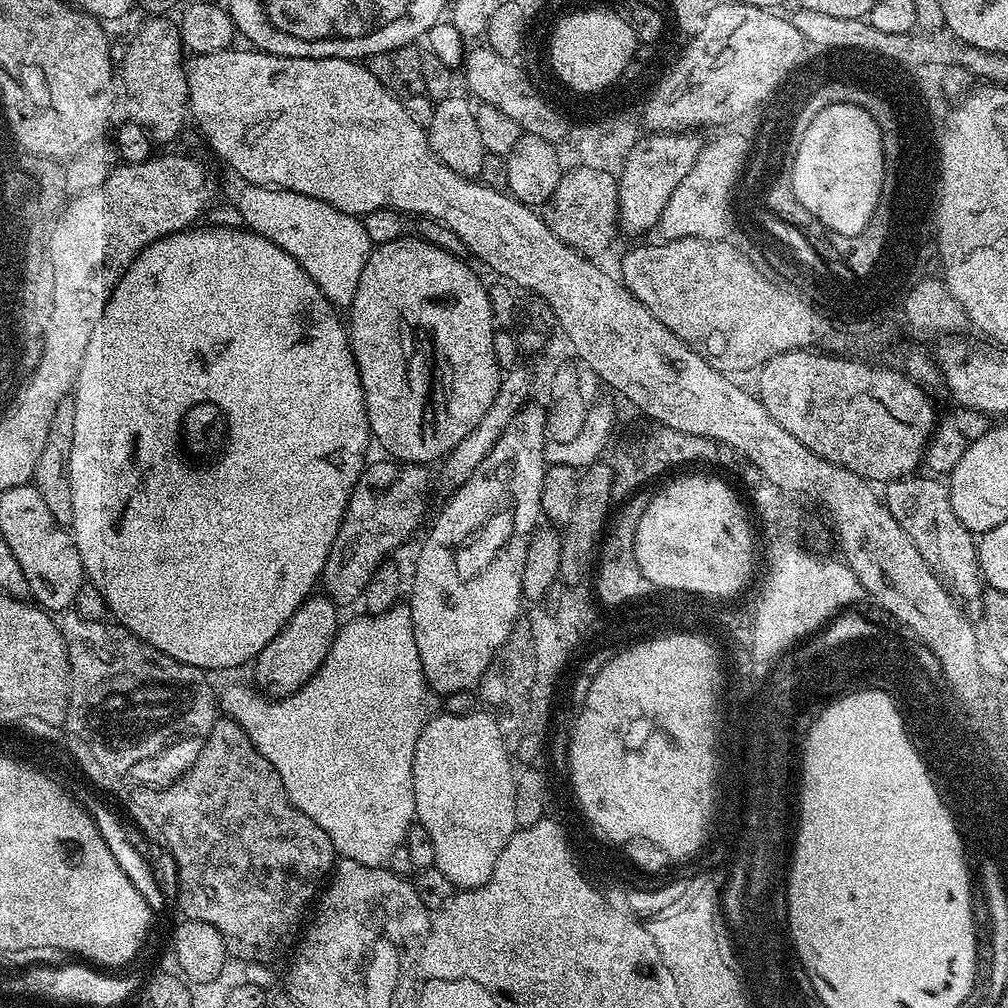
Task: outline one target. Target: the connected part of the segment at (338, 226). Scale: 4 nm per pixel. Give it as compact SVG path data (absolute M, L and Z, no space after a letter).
M260 184L243 185L241 189L236 203L245 227L294 257L333 305L340 308L351 305L358 280L374 247L363 221L321 199L297 191L262 187Z

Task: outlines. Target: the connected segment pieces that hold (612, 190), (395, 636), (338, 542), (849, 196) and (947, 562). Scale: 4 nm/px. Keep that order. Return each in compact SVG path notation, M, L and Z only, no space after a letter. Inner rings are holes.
M574 168L565 171L543 209L546 226L550 226L550 230L554 230L554 234L575 252L600 258L611 246L612 239L618 236L617 183L613 173L602 170Z
M397 602L388 612L373 616L361 615L357 620L350 621L349 624L341 623L339 625L332 649L328 651L324 659L324 665L294 694L283 698L269 698L257 691L255 687L247 688L244 684L232 684L225 690L224 696L222 692L222 708L223 711L224 708L228 711L225 713L230 719L238 726L242 726L242 730L246 730L250 742L254 742L254 746L267 758L270 766L274 766L274 770L278 770L278 774L282 778L282 786L286 786L286 794L291 798L292 805L298 810L302 810L302 814L306 814L306 818L318 822L318 826L322 826L322 830L326 830L326 834L330 834L330 842L336 848L337 857L362 862L362 866L383 868L387 865L390 854L394 854L394 850L402 847L405 834L412 829L416 820L412 759L414 758L414 746L418 746L420 730L426 723L426 715L424 716L423 712L426 681L422 662L418 658L418 642L414 642L414 622L410 618L407 603Z
M383 458L377 464L369 463L364 473L358 478L354 490L348 499L344 517L340 523L338 534L334 538L334 546L324 563L322 573L323 591L337 606L352 604L363 597L367 583L373 577L376 568L384 560L393 555L395 548L400 548L420 528L424 520L424 511L428 508L428 471L419 464L406 464L391 458Z
M826 106L802 134L798 154L794 158L792 189L798 202L802 202L802 206L806 206L806 210L810 210L810 214L814 214L814 218L818 218L818 222L823 224L829 233L837 232L843 238L849 238L866 230L870 206L876 201L873 191L878 190L879 181L878 137L875 128L862 118L862 113L857 108Z
M913 474L904 476L900 480L887 481L882 488L882 499L887 504L890 514L898 522L898 526L902 526L902 530L906 530L910 542L914 542L914 546L918 546L918 554L922 554L922 558L930 566L930 570L935 574L939 587L941 589L945 588L948 591L945 593L955 600L961 610L970 618L983 617L984 597L980 589L982 577L973 533L968 532L966 526L962 526L962 522L958 522L958 514L954 514L954 506L950 506L947 483L940 481L939 484L936 481L939 479L933 478L931 475L920 475Z

